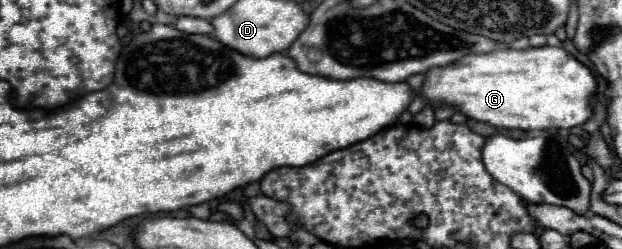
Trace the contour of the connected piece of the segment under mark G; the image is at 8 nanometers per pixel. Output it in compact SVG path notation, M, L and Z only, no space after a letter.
M541 46L527 50L501 48L485 56L465 56L465 60L459 60L457 64L429 70L425 84L421 88L421 96L427 98L433 106L451 104L473 120L487 122L497 128L519 128L525 132L549 128L573 128L585 124L593 116L595 94L597 94L597 78L585 64L581 64L575 56L571 56L567 50L559 46Z

